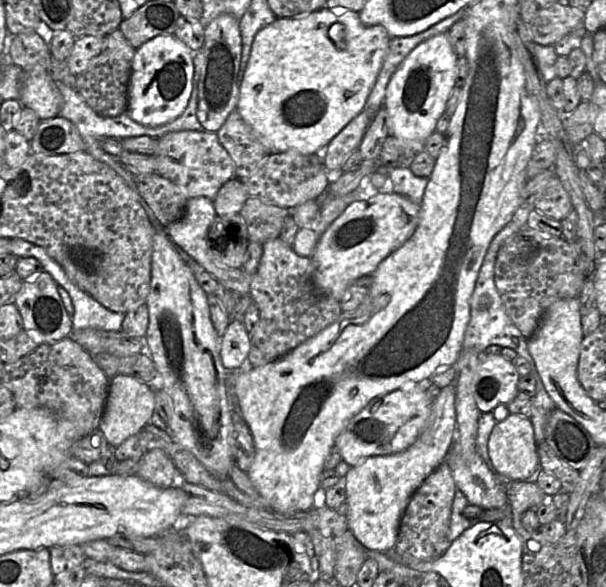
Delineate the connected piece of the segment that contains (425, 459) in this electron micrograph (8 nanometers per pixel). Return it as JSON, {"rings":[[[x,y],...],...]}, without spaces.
{"rings":[[[452,385],[445,386],[430,408],[427,424],[417,440],[407,449],[393,454],[373,456],[354,467],[350,467],[344,478],[346,488],[346,514],[349,531],[368,551],[388,553],[396,545],[400,521],[408,502],[421,483],[446,461],[454,444],[456,428],[455,392]]]}

